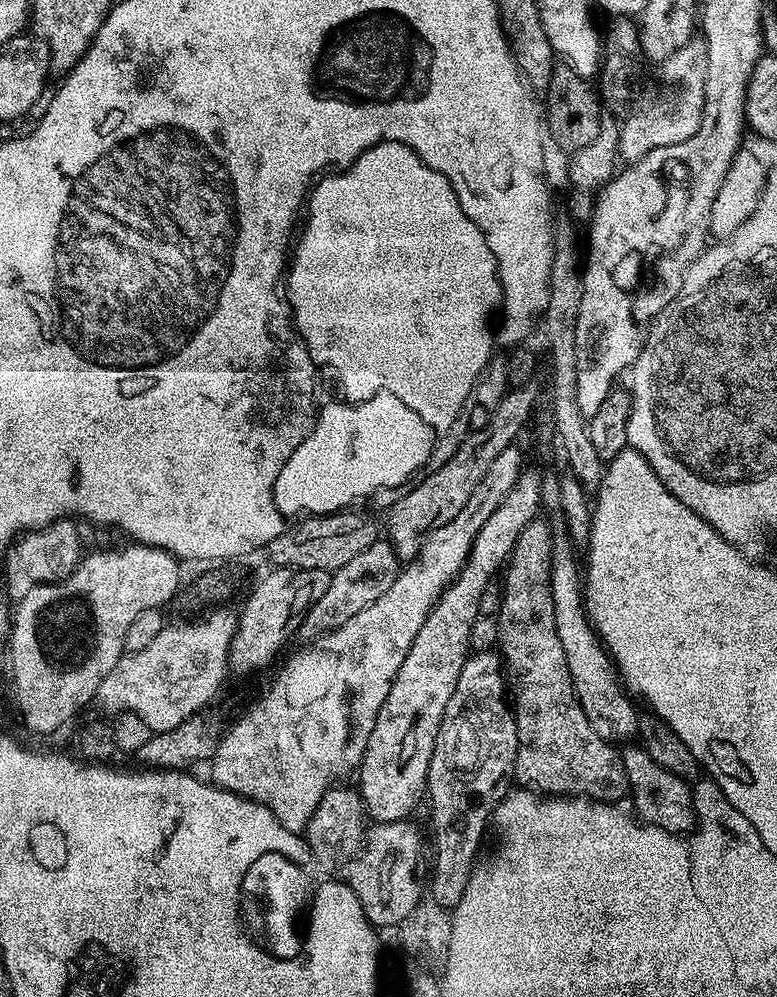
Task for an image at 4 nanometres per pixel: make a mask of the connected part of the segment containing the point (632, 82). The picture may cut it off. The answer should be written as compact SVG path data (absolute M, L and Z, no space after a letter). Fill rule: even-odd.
M673 49L673 52L658 57L654 64L657 72L646 74L644 74L646 60L641 51L632 58L624 50L613 52L616 52L613 56L605 55L603 57L602 67L598 73L598 81L600 80L598 92L603 105L615 114L619 122L618 154L621 159L628 162L640 159L656 147L678 144L698 132L705 102L705 84L703 82L678 82L679 50Z

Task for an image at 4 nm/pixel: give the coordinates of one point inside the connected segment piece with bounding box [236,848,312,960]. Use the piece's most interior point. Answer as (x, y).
(282, 886)

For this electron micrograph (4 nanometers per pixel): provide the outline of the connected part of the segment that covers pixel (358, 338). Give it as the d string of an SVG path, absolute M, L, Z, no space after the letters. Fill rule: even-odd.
M384 140L381 144L375 144L372 148L367 148L360 157L355 160L353 164L348 165L343 170L333 171L331 174L325 175L323 178L315 181L314 187L311 189L310 195L306 200L306 216L308 212L308 221L304 224L304 233L299 236L294 244L294 251L290 256L290 263L286 268L286 299L288 307L292 310L292 322L296 325L296 331L299 332L302 339L304 339L304 345L306 350L310 354L310 358L318 366L329 368L330 371L336 375L336 380L340 383L340 388L344 391L343 399L351 402L353 405L360 404L366 399L378 392L389 391L390 394L400 399L403 403L414 410L418 417L422 418L426 425L433 428L436 434L447 432L454 424L454 420L458 418L460 412L463 410L463 404L466 402L470 390L474 386L474 382L478 382L478 374L482 374L482 370L486 366L486 362L494 355L494 324L491 324L488 319L492 316L492 307L497 307L498 301L502 296L502 289L500 287L500 281L496 275L496 259L494 254L490 250L490 246L486 242L486 238L482 234L482 230L478 230L478 226L474 226L474 222L470 222L470 218L466 214L466 210L462 210L462 202L458 202L458 194L454 194L454 186L450 186L450 182L442 174L438 174L438 170L434 170L430 166L426 166L426 162L422 162L422 158L418 158L418 154L414 150L410 150L410 146L406 146L402 142L390 142Z

